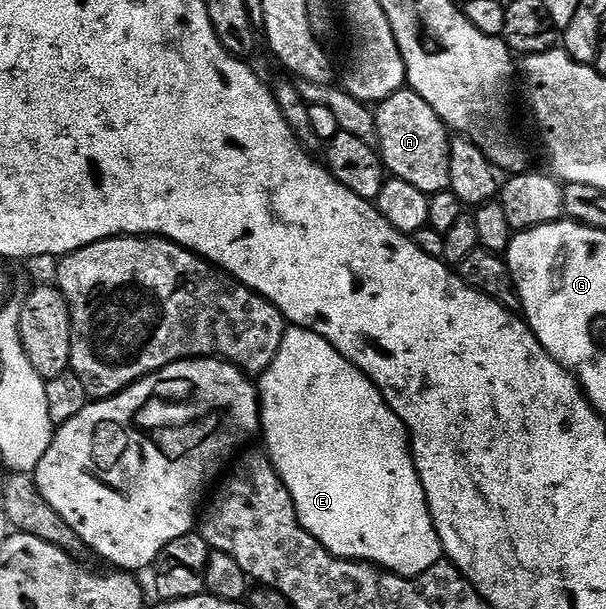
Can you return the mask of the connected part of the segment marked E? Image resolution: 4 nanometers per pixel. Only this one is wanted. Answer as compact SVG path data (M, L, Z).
M302 328L288 329L287 335L281 340L281 348L269 364L257 382L259 392L259 421L261 423L261 438L267 441L266 453L271 456L271 463L275 465L275 471L281 476L285 488L293 496L295 511L299 517L299 523L329 551L334 558L351 558L354 562L369 562L380 570L389 570L392 574L400 574L402 578L416 578L421 572L433 568L444 557L443 545L437 536L437 528L431 519L427 497L423 491L423 485L419 479L419 473L415 471L415 461L411 455L411 443L407 436L407 429L403 421L396 416L393 408L389 408L387 401L381 396L381 392L329 340L314 334L312 330Z

